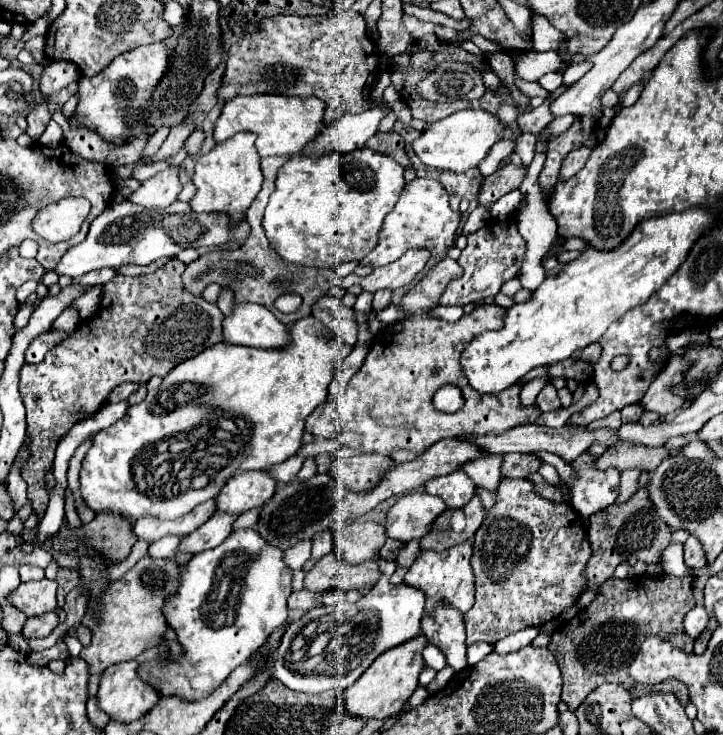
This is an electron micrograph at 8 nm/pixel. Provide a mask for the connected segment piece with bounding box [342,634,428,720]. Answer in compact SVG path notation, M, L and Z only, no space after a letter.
M424 634L412 638L412 642L404 642L404 646L394 646L392 650L386 650L384 654L380 654L380 658L376 662L372 662L372 666L348 688L344 690L344 708L350 714L362 716L362 718L388 718L394 716L402 710L404 702L410 698L410 694L416 690L418 686L418 676L420 672L426 668L424 658L422 658L422 650L428 646L428 638L424 638Z

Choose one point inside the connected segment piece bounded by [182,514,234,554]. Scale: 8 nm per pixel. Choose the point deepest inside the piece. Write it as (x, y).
(214, 532)

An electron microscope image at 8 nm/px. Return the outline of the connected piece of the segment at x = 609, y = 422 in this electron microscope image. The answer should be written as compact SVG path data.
M614 411L611 415L608 415L605 418L593 421L589 424L588 428L590 430L598 429L601 427L612 428L613 430L618 430L622 425L620 411Z

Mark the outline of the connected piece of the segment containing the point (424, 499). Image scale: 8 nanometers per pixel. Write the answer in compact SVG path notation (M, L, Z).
M412 492L402 496L388 512L388 536L400 538L402 542L422 538L434 518L444 512L444 500L426 492Z

